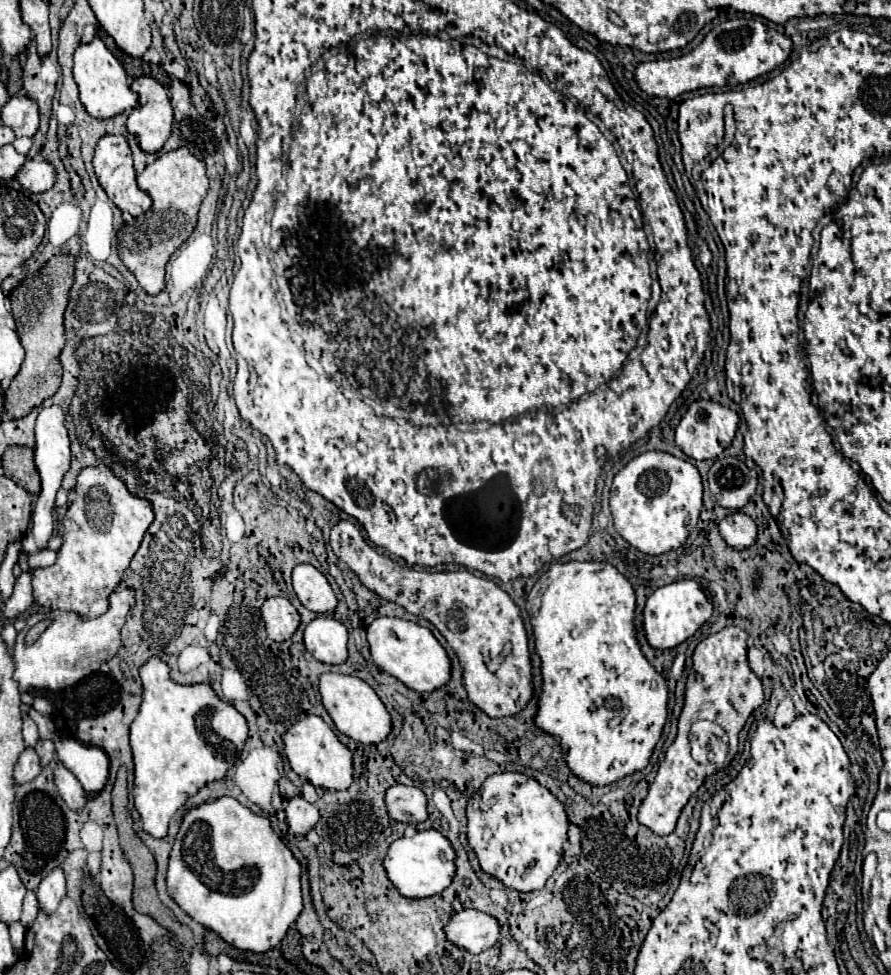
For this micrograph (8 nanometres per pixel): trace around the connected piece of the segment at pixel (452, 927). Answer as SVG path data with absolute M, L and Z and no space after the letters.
M462 910L446 924L446 936L464 950L478 954L494 946L500 938L500 924L494 916L480 910Z

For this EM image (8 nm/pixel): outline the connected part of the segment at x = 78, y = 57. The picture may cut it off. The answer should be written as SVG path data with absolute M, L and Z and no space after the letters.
M96 36L88 44L80 44L74 54L74 80L80 88L80 100L90 116L94 118L114 118L120 112L128 112L138 106L138 94L130 90L128 74L118 58L104 46Z

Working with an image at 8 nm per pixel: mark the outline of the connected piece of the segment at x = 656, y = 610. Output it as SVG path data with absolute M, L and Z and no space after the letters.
M680 580L658 588L644 608L644 632L652 648L674 648L688 640L712 616L712 600L696 580Z

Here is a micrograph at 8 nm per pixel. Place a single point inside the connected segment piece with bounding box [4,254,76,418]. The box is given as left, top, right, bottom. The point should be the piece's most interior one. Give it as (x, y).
(38, 305)

